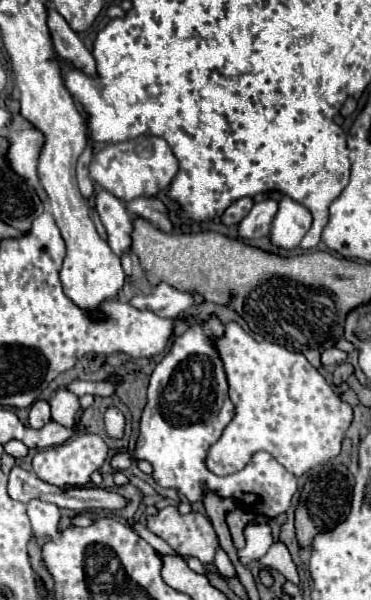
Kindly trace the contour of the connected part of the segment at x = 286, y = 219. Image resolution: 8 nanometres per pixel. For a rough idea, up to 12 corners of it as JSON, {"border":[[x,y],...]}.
{"border":[[282,197],[270,243],[294,249],[312,225],[310,211]]}

